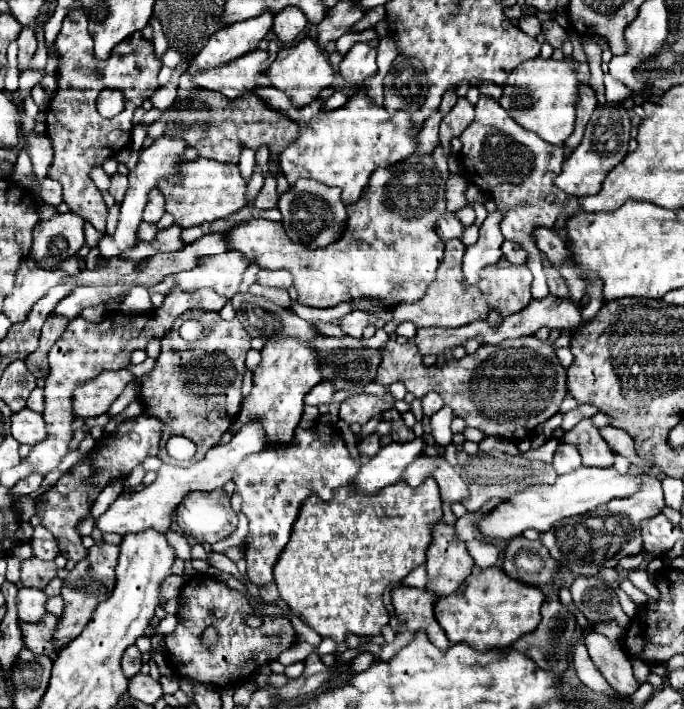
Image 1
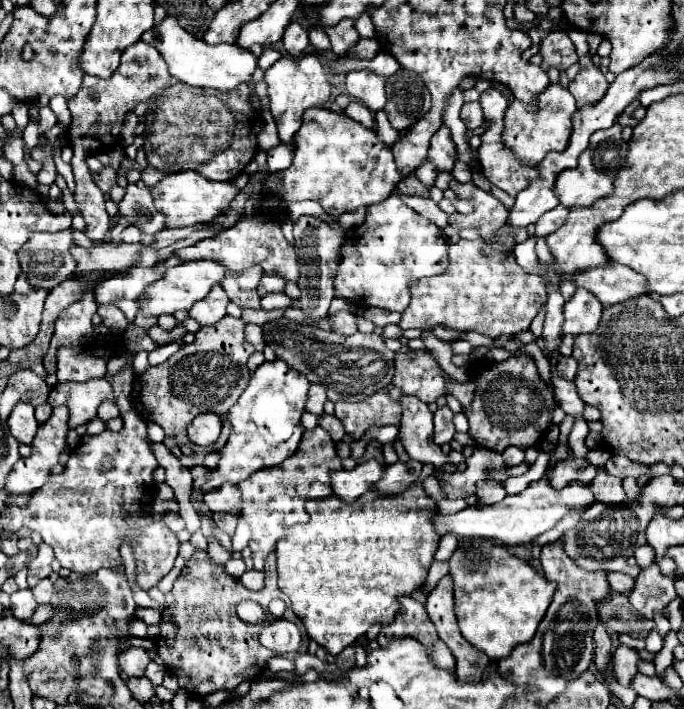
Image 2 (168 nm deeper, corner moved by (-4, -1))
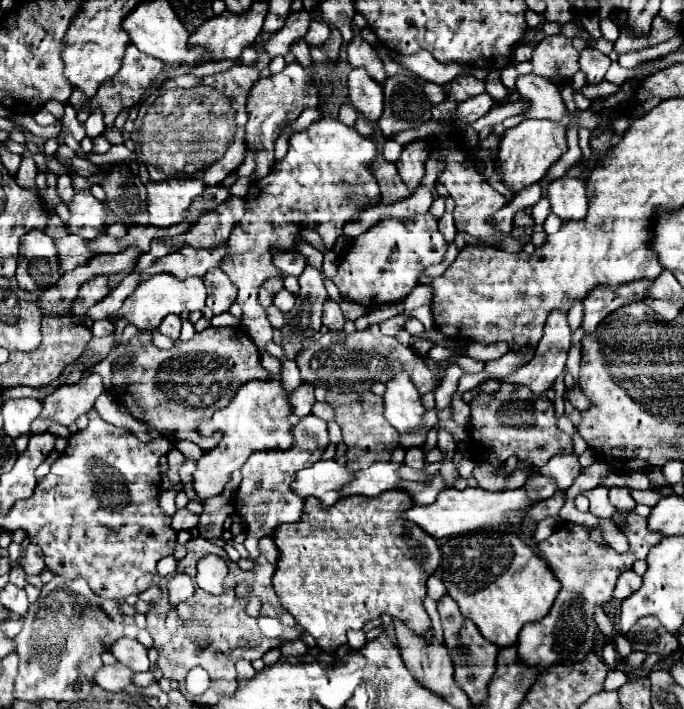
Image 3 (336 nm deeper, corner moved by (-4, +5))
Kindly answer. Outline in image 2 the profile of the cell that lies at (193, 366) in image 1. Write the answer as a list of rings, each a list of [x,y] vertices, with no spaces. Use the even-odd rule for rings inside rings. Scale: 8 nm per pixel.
[[[226,315],[216,325],[202,327],[192,345],[180,347],[180,351],[176,351],[162,365],[148,367],[142,375],[136,375],[130,395],[132,407],[138,411],[138,415],[164,429],[164,445],[168,449],[176,447],[178,443],[186,445],[186,427],[194,417],[208,411],[226,413],[238,401],[250,379],[246,361],[252,353],[254,347],[244,339],[242,319]]]

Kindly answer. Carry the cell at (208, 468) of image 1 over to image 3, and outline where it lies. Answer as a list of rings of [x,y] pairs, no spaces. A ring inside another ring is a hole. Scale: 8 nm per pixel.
[[[176,511],[174,517],[172,517],[172,527],[174,527],[176,531],[180,531],[180,529],[190,531],[190,529],[196,527],[196,525],[198,525],[198,517],[192,515],[190,511]]]

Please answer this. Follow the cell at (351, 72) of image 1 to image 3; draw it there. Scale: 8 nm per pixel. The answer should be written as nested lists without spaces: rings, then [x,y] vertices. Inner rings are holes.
[[[352,69],[348,75],[348,93],[352,105],[370,121],[378,121],[384,107],[382,85],[368,77],[364,69]]]

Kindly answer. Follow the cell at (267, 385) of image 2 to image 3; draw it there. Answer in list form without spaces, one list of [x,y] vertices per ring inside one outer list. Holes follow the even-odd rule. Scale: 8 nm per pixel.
[[[278,377],[264,379],[264,381],[248,381],[240,385],[236,391],[236,397],[232,403],[212,415],[210,421],[200,421],[200,433],[202,435],[212,435],[214,431],[222,431],[224,437],[222,441],[204,453],[202,459],[198,459],[198,469],[194,471],[194,491],[200,499],[208,499],[214,495],[220,495],[224,485],[228,483],[230,475],[240,469],[246,459],[256,453],[256,451],[268,451],[268,449],[278,449],[286,451],[294,443],[292,437],[292,425],[290,417],[292,415],[292,405],[290,405],[290,391],[282,385]]]

